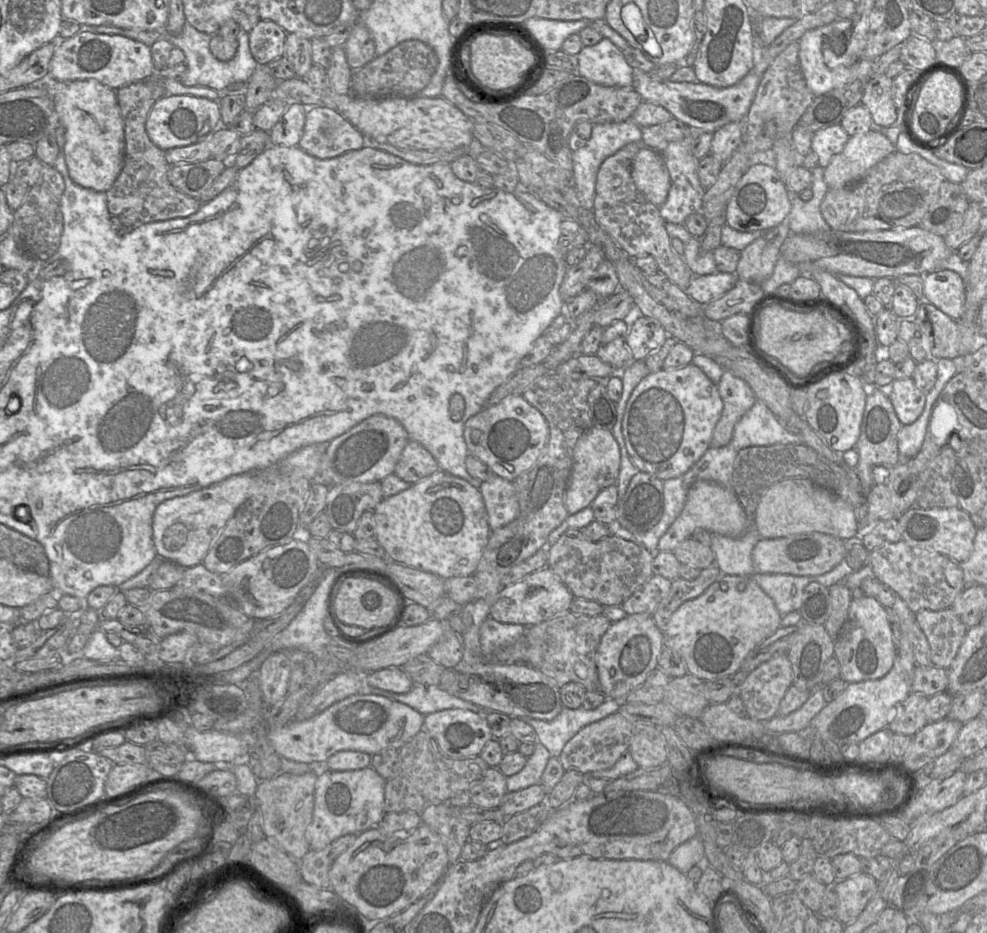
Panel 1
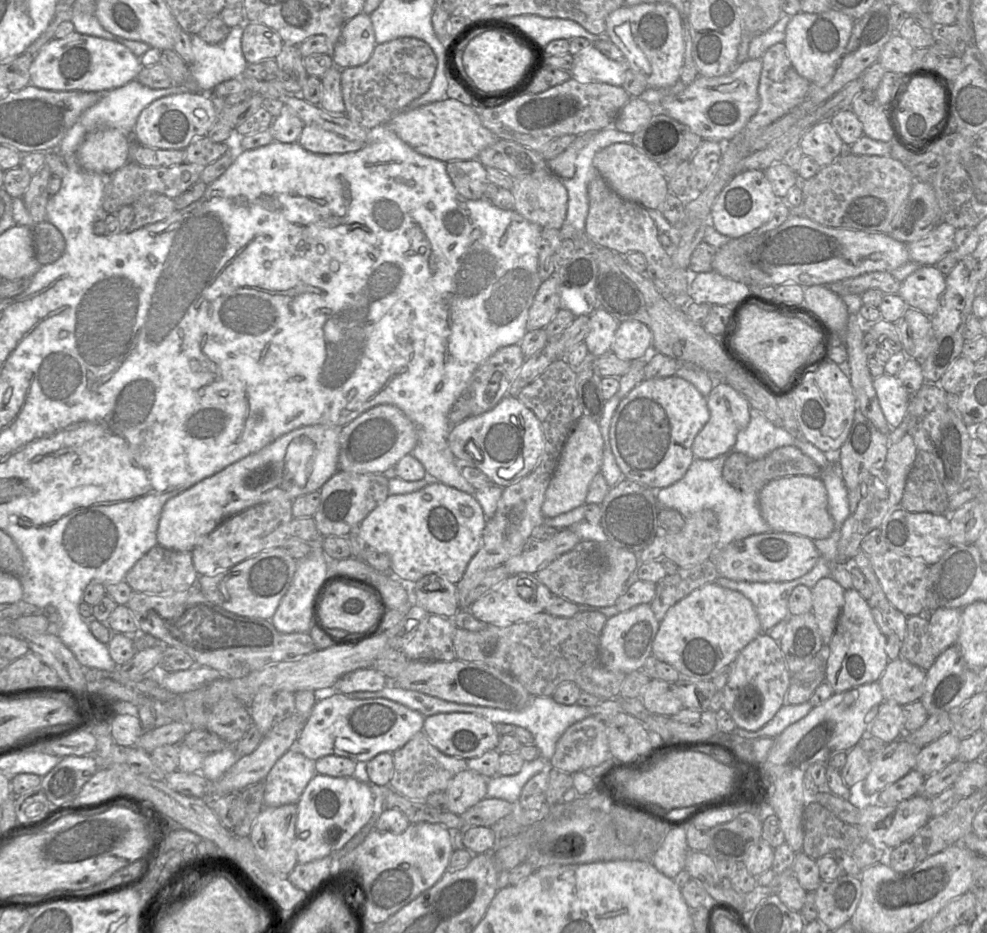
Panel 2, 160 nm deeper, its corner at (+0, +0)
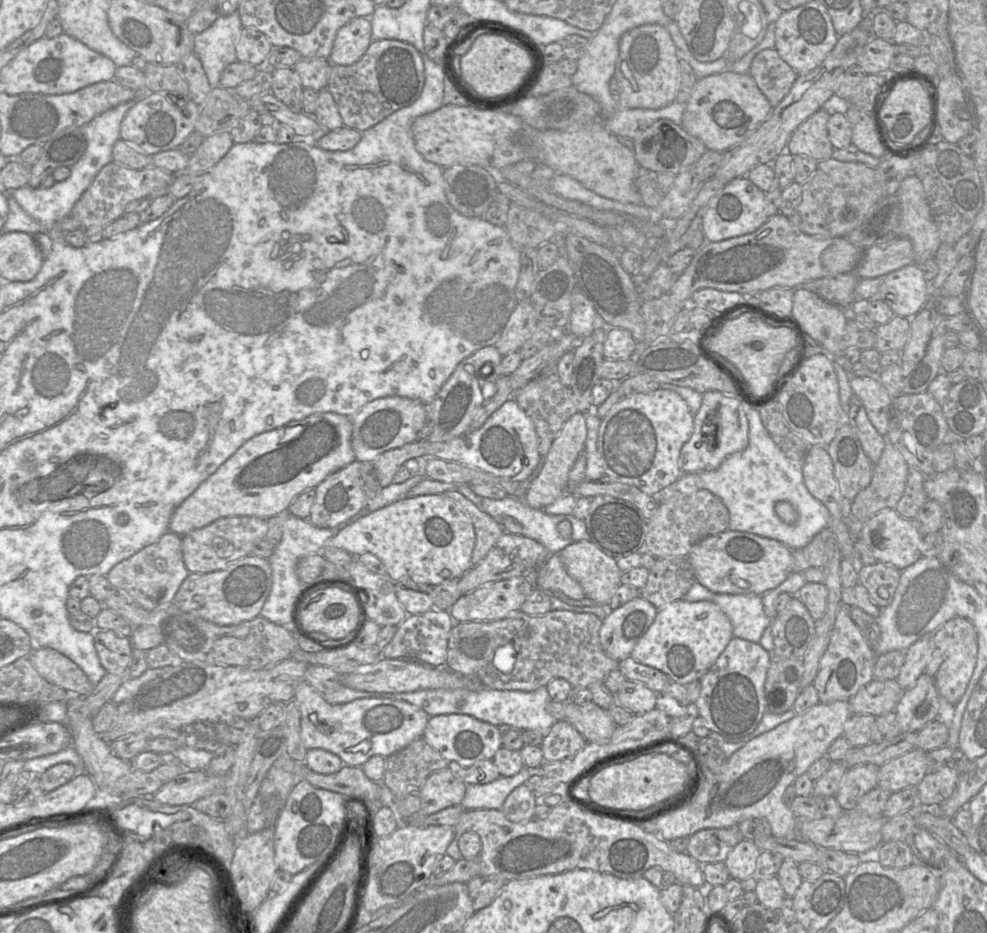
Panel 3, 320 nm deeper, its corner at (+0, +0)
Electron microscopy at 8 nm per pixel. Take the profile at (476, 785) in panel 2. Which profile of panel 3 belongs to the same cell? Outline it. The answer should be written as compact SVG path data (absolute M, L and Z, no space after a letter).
M448 768L432 773L419 790L421 807L418 814L428 816L461 804L466 786Z

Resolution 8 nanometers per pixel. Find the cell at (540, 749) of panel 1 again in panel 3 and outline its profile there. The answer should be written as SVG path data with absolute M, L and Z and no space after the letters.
M524 767L511 777L500 776L498 779L486 784L468 784L460 805L464 810L501 810L507 796L515 788L524 784L533 773L533 770Z

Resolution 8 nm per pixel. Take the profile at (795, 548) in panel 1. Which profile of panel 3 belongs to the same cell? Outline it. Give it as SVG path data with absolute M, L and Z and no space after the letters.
M733 531L709 536L692 547L687 556L696 582L714 593L762 594L792 573L792 550L781 542L750 532Z

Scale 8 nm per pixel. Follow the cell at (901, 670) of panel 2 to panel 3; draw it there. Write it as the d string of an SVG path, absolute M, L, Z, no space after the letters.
M896 679L872 680L848 700L852 715L879 716L895 709L904 694Z

